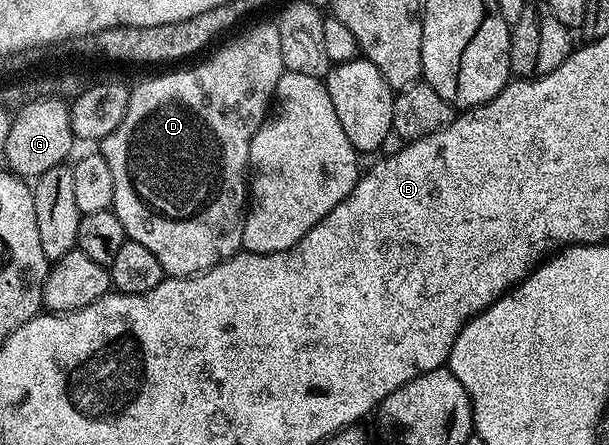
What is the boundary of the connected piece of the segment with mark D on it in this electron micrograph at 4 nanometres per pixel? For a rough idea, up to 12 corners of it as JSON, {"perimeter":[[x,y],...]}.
{"perimeter":[[276,23],[131,88],[111,210],[165,276],[241,250]]}

